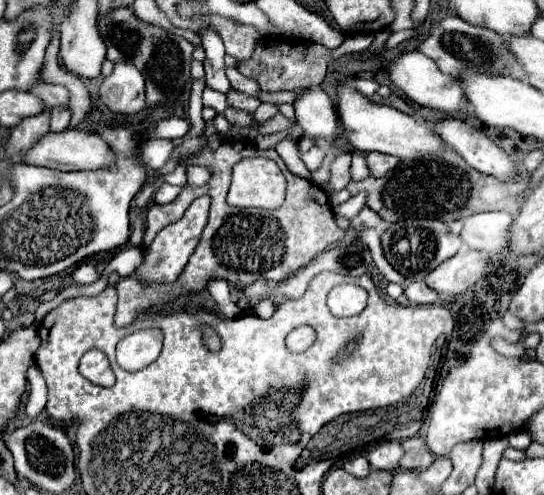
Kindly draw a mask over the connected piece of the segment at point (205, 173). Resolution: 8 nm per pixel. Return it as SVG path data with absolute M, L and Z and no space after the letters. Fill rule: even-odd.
M191 166L186 170L188 171L186 187L192 187L192 189L205 185L212 176L212 172L207 167Z

